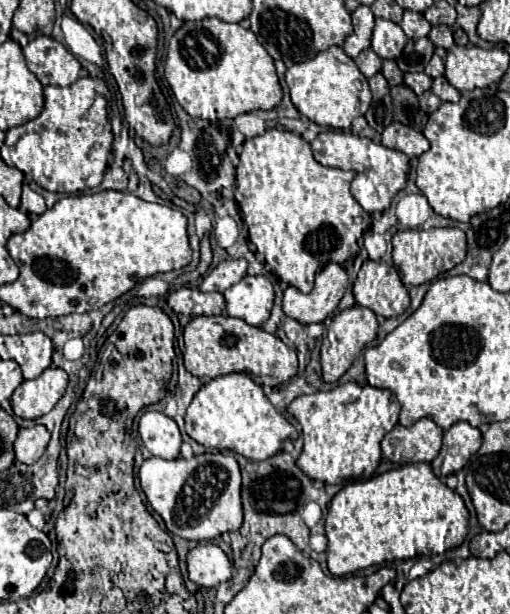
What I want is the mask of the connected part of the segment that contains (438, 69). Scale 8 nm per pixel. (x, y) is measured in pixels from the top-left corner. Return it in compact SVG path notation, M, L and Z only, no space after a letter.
M436 48L432 60L426 66L426 74L432 78L440 78L444 74L444 62L446 62L446 50L444 48Z

